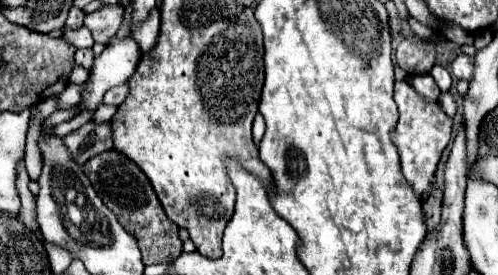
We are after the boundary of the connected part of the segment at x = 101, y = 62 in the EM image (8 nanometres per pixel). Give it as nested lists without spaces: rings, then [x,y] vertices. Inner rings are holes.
[[[123,37],[123,39],[117,39],[117,41],[111,41],[105,45],[103,53],[95,57],[95,63],[93,63],[93,69],[89,73],[89,79],[85,81],[85,91],[83,91],[83,99],[81,103],[77,105],[79,111],[95,111],[95,107],[103,101],[103,95],[111,89],[111,87],[117,87],[125,81],[129,81],[129,77],[135,73],[137,69],[137,63],[139,63],[139,57],[141,57],[141,49],[135,41],[131,41],[131,37]]]

